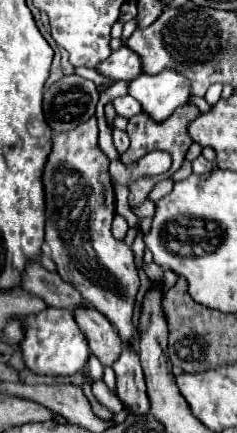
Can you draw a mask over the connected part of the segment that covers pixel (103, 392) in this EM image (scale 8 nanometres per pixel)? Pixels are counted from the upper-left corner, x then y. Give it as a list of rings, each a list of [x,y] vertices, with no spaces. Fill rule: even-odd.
[[[106,385],[92,387],[92,392],[96,399],[105,406],[105,408],[109,408],[113,414],[117,414],[117,412],[123,408],[123,403],[119,400],[117,394],[111,392]]]

